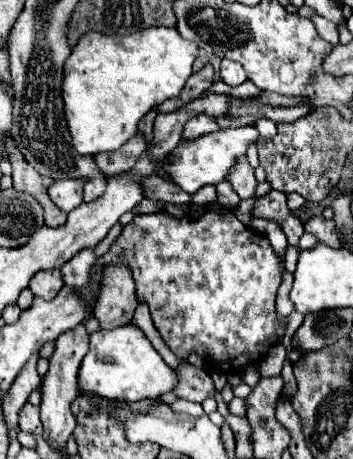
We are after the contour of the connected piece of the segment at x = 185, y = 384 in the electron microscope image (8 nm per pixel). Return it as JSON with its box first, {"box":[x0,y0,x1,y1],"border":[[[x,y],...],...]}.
{"box":[175,361,215,403],"border":[[[181,361],[181,367],[177,369],[177,377],[179,377],[179,383],[175,387],[175,393],[181,399],[201,403],[203,399],[215,395],[211,377],[203,369],[197,369],[197,367],[189,365],[187,361]]]}

